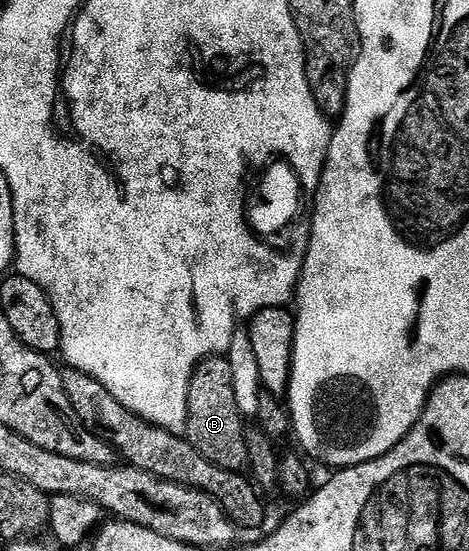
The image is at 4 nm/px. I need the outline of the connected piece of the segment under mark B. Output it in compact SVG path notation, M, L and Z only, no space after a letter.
M219 355L205 359L193 370L189 382L184 438L188 439L196 451L203 453L207 461L228 471L241 473L249 465L246 428L239 406L235 403L234 384L231 381L231 368L227 359Z

